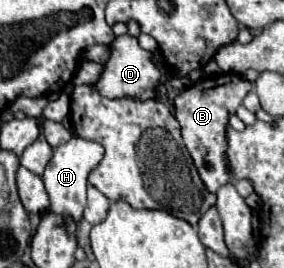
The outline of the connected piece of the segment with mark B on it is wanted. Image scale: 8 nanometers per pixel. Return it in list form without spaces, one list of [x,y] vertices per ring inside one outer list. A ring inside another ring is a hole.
[[[223,73],[217,77],[207,77],[203,81],[197,81],[183,89],[175,101],[175,117],[181,125],[181,135],[187,151],[193,157],[193,163],[207,185],[209,191],[217,191],[221,185],[227,185],[233,181],[233,171],[227,157],[227,125],[229,117],[235,115],[239,105],[243,103],[245,95],[251,91],[253,83],[249,83],[239,73]]]

